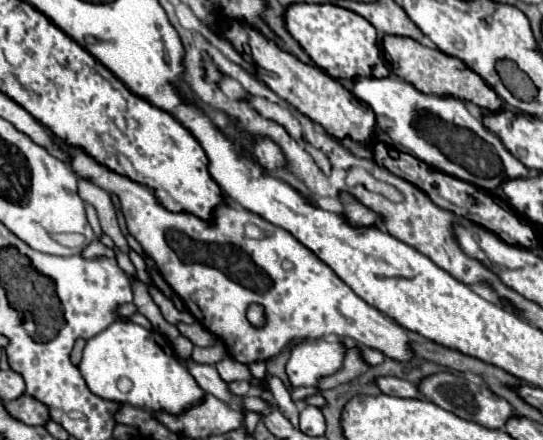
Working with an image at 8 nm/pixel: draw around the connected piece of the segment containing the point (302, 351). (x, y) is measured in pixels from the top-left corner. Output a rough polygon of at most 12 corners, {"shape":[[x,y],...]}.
{"shape":[[309,341],[291,351],[293,387],[313,387],[345,357],[339,341]]}

